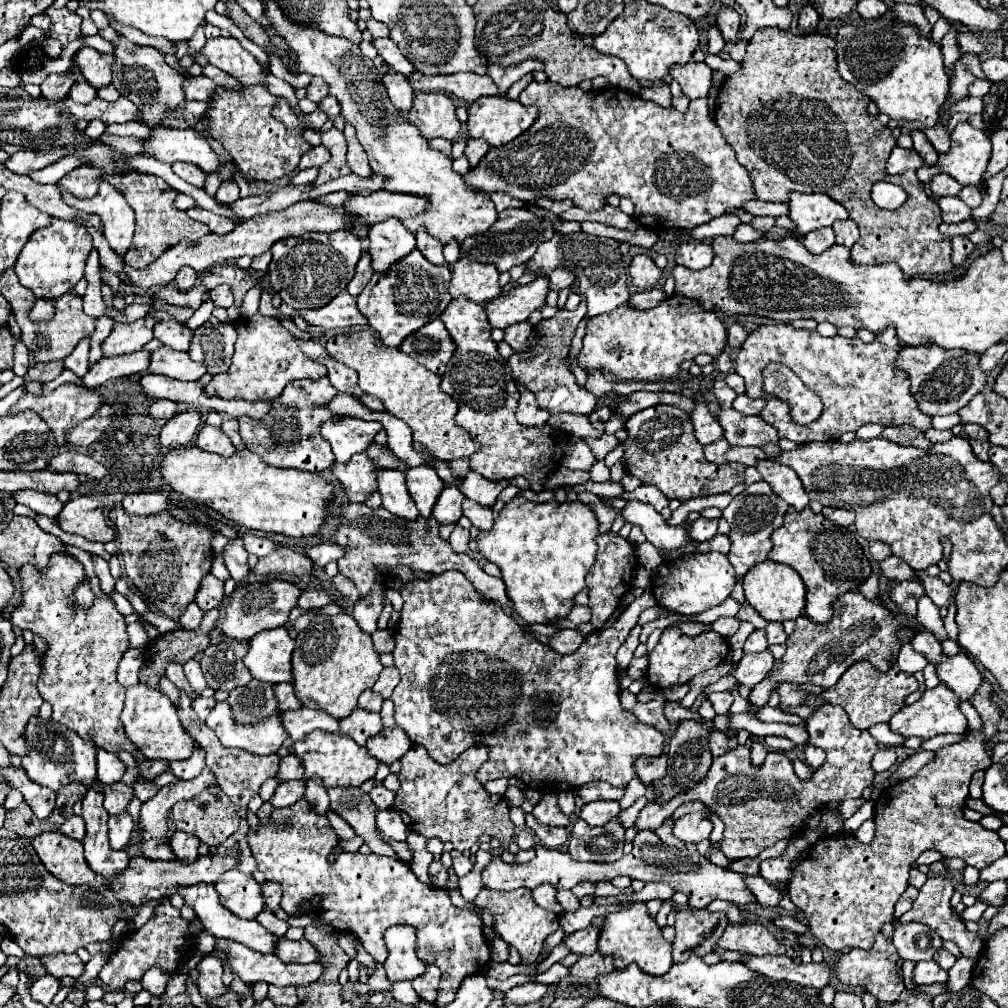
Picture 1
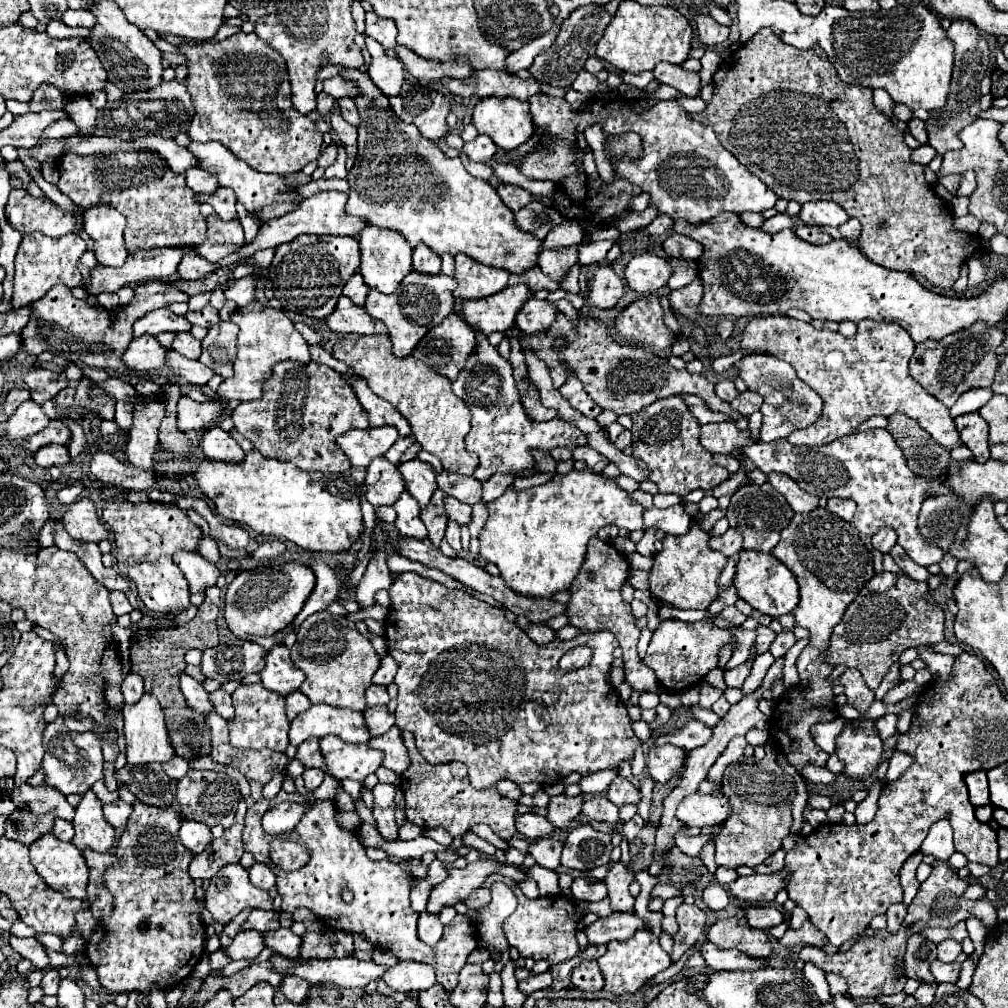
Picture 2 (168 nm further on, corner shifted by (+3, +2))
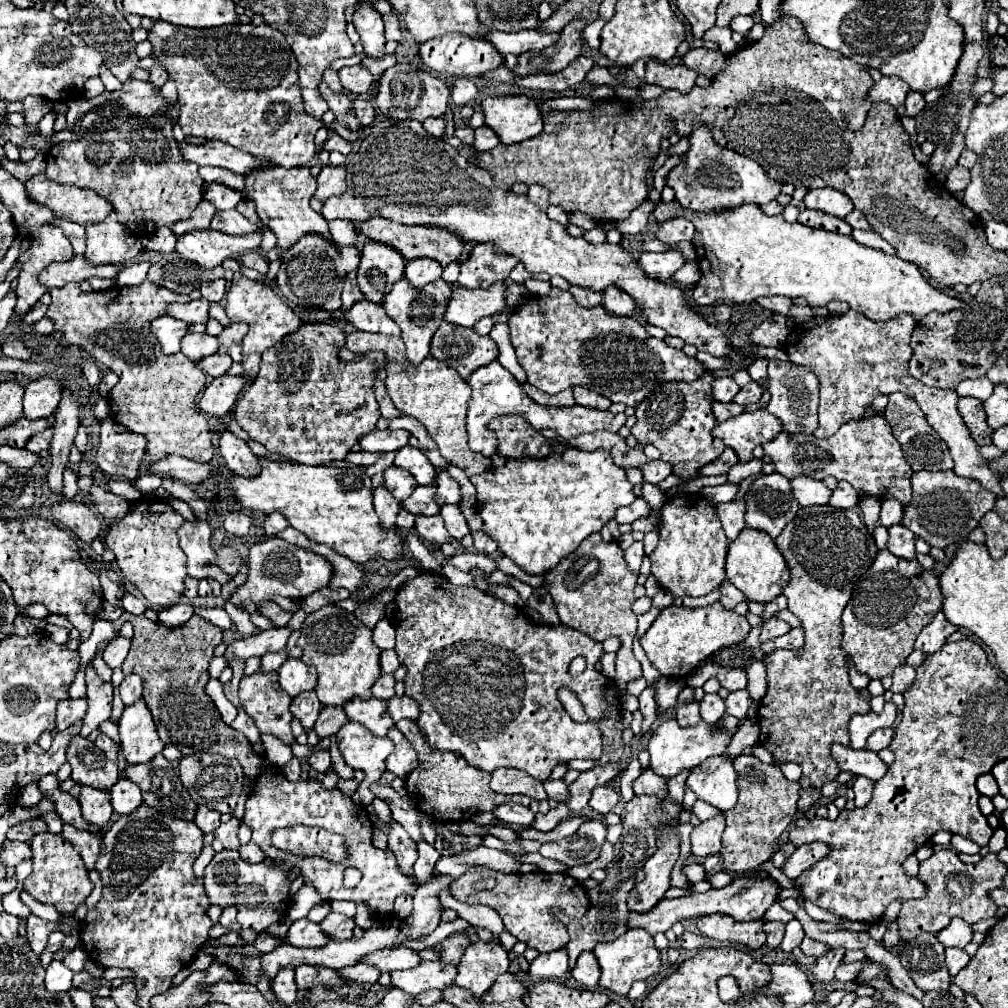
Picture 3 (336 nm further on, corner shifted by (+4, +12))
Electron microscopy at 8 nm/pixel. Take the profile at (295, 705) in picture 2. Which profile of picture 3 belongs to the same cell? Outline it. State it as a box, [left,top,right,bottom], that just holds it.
[290,692,320,730]

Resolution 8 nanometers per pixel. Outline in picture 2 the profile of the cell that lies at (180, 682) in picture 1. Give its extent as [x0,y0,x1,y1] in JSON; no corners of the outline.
[181,674,213,712]

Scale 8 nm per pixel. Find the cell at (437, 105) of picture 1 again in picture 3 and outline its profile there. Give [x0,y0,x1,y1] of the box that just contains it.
[376,64,450,122]

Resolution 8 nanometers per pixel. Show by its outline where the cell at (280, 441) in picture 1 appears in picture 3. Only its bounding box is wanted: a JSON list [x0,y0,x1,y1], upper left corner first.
[236,322,384,466]

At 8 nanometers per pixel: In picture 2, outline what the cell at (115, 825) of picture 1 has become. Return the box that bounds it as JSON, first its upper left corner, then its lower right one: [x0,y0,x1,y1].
[103,800,133,830]

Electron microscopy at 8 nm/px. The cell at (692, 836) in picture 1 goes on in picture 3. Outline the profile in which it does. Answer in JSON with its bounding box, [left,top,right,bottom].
[686,754,738,812]

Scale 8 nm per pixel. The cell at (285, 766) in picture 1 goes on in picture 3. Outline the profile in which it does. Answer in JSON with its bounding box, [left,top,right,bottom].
[312,706,348,738]

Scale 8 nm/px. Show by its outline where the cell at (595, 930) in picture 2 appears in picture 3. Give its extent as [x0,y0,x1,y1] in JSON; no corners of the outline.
[628,876,778,934]

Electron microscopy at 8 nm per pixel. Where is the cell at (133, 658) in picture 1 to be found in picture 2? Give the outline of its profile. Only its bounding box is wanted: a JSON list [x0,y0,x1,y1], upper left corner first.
[121,674,143,704]

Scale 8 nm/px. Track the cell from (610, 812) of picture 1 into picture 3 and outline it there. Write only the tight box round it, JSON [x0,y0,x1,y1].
[590,786,620,814]

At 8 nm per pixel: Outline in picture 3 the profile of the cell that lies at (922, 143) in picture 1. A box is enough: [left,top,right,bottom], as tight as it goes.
[906,92,924,116]

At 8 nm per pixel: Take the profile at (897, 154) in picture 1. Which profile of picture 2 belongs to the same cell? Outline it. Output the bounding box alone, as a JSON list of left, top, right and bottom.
[913,144,935,164]

